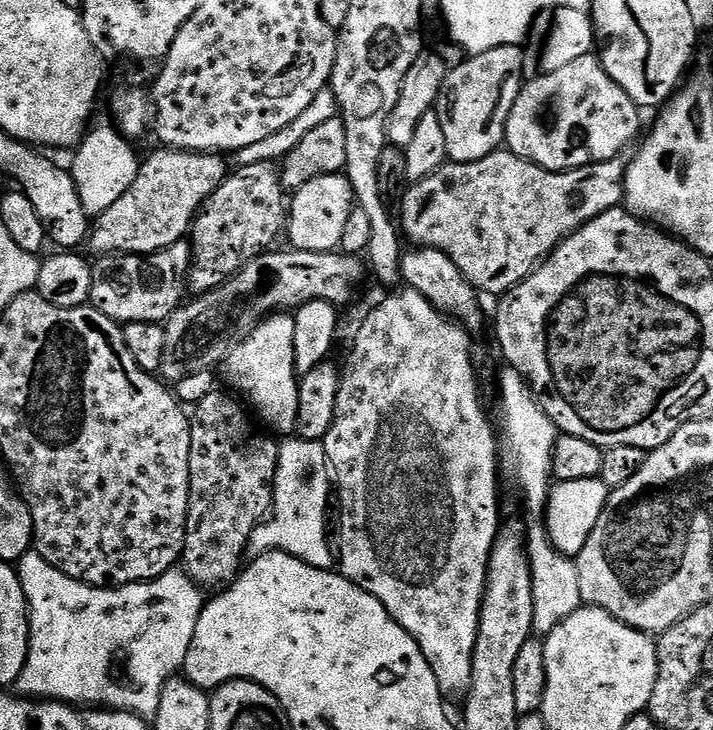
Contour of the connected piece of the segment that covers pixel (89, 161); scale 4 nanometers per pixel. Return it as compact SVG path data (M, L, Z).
M115 127L94 128L75 149L76 157L70 163L70 171L81 200L90 202L91 211L99 214L102 210L110 210L110 206L114 206L114 202L118 202L118 198L130 190L130 182L138 178L142 160L139 155L136 157L135 150L128 145L131 144L129 137L120 135Z

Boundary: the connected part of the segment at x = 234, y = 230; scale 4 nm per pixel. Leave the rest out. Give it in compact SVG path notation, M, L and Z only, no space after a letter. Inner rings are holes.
M256 160L242 165L237 172L229 171L222 186L210 194L192 222L192 266L188 270L187 291L205 296L210 290L221 288L255 256L271 249L285 228L286 189L280 181L279 167L268 160Z

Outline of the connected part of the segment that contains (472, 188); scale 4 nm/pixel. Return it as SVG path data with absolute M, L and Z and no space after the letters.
M497 150L491 152L486 158L478 158L478 162L462 162L461 164L453 164L446 162L434 174L430 174L426 178L415 181L411 185L412 189L404 196L404 201L400 204L400 216L398 212L398 224L402 229L403 235L408 236L413 241L413 245L422 248L433 248L434 250L442 250L442 254L446 254L446 258L450 258L450 262L454 262L454 266L458 266L458 270L462 270L464 277L472 284L477 293L485 294L489 292L493 298L499 298L504 293L509 292L514 286L518 286L524 279L531 274L539 264L543 264L552 251L557 248L570 234L574 234L586 222L593 220L598 214L606 214L606 210L621 207L624 198L624 179L628 173L629 157L621 154L610 158L606 162L598 162L590 166L582 166L575 168L569 172L551 172L542 166L538 166L533 160L523 160L507 150Z

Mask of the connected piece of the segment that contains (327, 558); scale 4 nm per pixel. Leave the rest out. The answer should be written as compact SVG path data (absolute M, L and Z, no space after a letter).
M288 438L280 444L278 470L272 495L272 511L263 524L254 530L248 543L248 556L255 558L263 552L285 552L315 568L331 569L334 564L334 552L328 549L328 496L333 495L334 484L330 479L328 455L319 440L301 440Z

